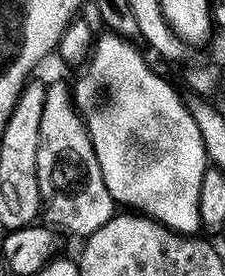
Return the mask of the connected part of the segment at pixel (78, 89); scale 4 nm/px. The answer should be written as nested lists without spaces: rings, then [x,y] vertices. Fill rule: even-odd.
[[[106,32],[106,37],[98,36],[87,60],[80,66],[81,74],[77,77],[77,82],[72,82],[71,92],[73,103],[77,107],[77,112],[81,114],[81,120],[85,122],[85,127],[89,131],[89,138],[93,144],[95,155],[99,159],[99,171],[103,171],[103,183],[107,183],[107,191],[113,196],[114,202],[118,206],[128,207],[144,216],[153,218],[160,225],[166,225],[169,229],[176,230],[177,233],[186,235],[197,235],[202,232],[201,219],[199,217],[199,185],[203,183],[203,175],[207,168],[207,158],[205,156],[205,144],[203,135],[199,133],[199,127],[195,119],[189,113],[188,104],[177,94],[177,89],[165,77],[160,77],[151,66],[145,62],[145,57],[136,49],[132,40],[118,37],[116,33]]]

